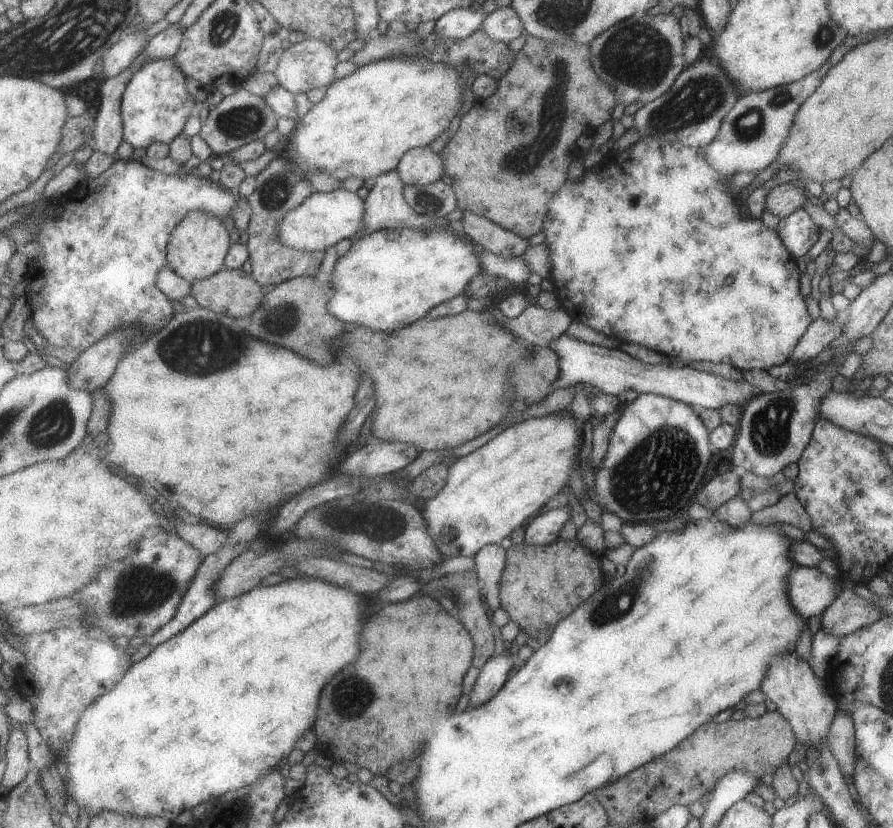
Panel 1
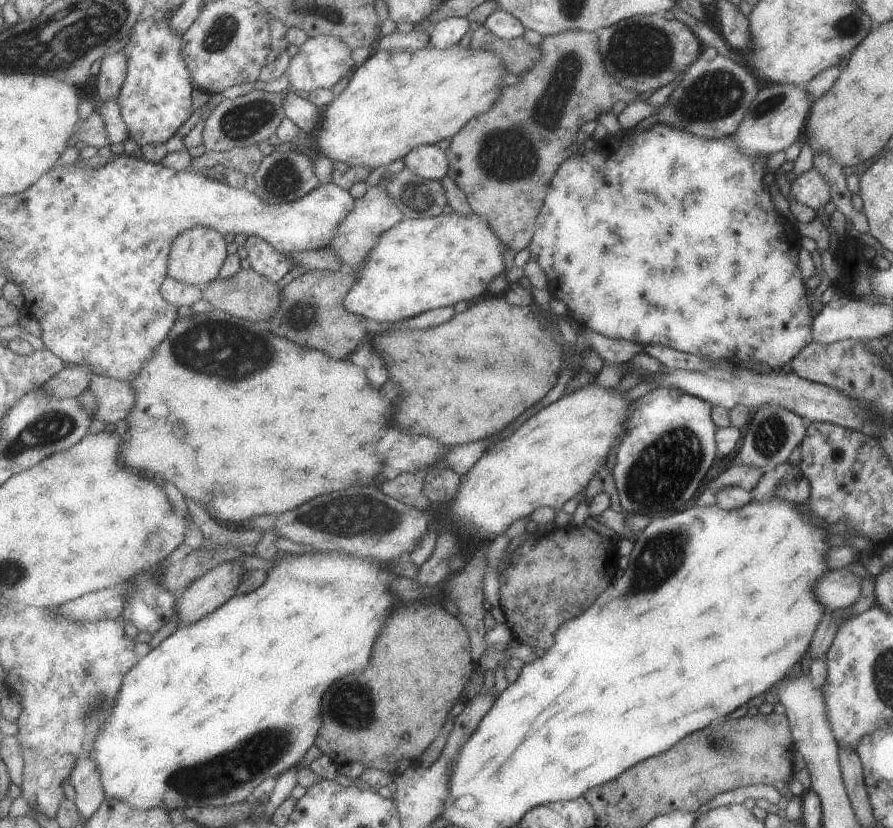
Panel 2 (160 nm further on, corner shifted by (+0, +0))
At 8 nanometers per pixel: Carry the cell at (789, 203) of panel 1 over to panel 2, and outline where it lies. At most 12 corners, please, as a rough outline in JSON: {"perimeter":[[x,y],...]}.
{"perimeter":[[815,167],[786,184],[785,194],[816,211],[830,199]]}

